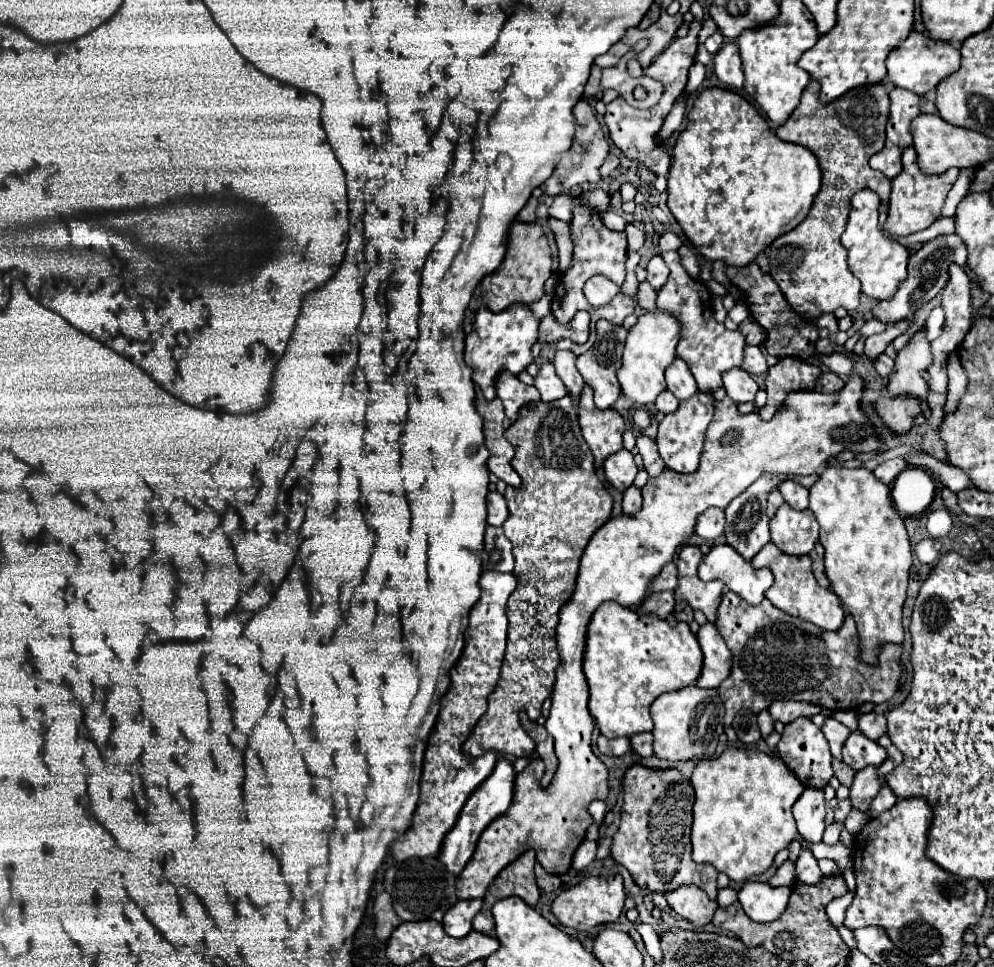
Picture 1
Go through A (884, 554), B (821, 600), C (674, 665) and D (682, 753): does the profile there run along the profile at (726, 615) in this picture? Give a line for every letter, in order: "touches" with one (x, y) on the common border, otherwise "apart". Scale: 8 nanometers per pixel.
A: touches (861, 642)
B: touches (803, 619)
C: apart
D: touches (723, 706)

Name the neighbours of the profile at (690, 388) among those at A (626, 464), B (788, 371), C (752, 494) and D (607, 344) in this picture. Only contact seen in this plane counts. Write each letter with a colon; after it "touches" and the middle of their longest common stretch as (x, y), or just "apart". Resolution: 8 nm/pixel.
A: apart
B: apart
C: apart
D: apart

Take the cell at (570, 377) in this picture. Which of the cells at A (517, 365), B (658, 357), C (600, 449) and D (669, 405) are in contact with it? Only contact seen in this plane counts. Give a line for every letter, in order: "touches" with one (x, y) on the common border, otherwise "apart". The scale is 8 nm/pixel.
A: apart
B: apart
C: touches (579, 393)
D: apart

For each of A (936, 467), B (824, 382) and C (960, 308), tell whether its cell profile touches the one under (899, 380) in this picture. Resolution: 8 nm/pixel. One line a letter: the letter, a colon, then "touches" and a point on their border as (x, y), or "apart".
A: apart
B: apart
C: touches (932, 356)

